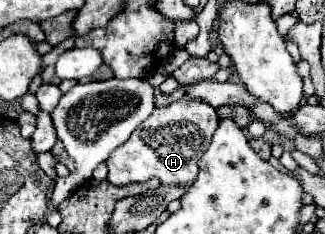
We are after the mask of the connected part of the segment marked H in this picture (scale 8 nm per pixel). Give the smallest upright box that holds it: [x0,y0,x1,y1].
[106,99,218,185]

